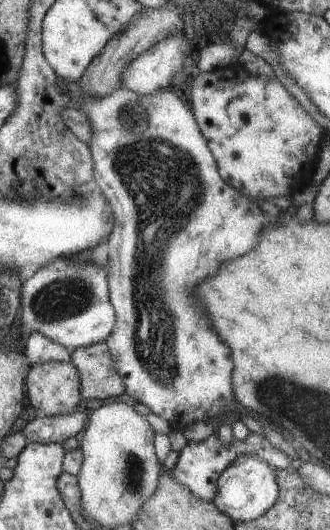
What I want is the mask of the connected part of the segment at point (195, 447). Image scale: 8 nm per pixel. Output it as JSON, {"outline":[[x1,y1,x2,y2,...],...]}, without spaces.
{"outline":[[249,432,248,436,242,440,233,438,229,444,223,444,217,433,211,434,207,439,200,442,186,442,185,446,178,451,177,461,170,474,183,485,189,488,195,498,211,502,216,492,216,481,218,475,227,467,238,455,254,455,260,453,266,462,273,468,287,467,290,465,290,458,276,446,273,447,260,433]]}

